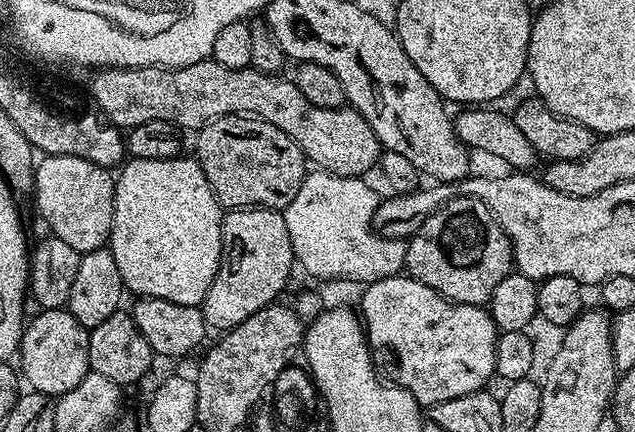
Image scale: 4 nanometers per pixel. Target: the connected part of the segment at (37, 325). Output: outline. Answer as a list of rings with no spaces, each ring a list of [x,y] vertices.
[[[67,308],[62,309],[45,309],[39,312],[36,312],[36,317],[26,322],[25,328],[23,330],[23,338],[19,340],[19,351],[17,354],[17,361],[20,361],[23,364],[23,373],[21,369],[21,377],[24,382],[27,381],[32,390],[36,393],[43,393],[46,397],[50,397],[52,399],[58,399],[62,393],[65,391],[73,391],[73,387],[77,387],[77,383],[81,383],[81,379],[85,379],[85,375],[91,368],[91,364],[89,363],[89,331],[87,328],[84,327],[81,323],[77,323],[77,319],[75,316],[70,313]]]

